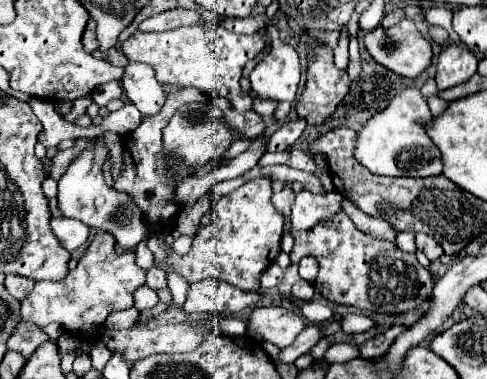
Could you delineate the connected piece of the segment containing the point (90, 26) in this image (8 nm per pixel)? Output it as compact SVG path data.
M89 19L87 21L87 27L85 27L85 33L83 33L83 47L87 53L93 53L97 49L97 39L95 39L95 21Z

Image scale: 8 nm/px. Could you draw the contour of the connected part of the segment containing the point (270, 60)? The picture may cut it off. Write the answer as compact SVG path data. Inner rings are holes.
M273 27L269 29L269 35L273 39L273 47L269 55L263 61L259 61L257 67L251 71L251 87L253 91L269 99L293 103L301 75L299 57L291 45L279 39Z

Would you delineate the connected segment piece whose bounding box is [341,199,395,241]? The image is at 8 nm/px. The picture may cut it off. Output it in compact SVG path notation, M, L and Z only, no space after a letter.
M349 199L343 201L343 207L341 207L341 209L343 209L343 211L355 221L355 225L361 227L363 231L367 229L369 233L373 233L373 235L377 235L377 237L381 237L381 239L391 239L391 241L395 241L395 229L393 229L393 225L389 225L387 221L365 215L365 213L359 211L359 207L357 207L355 203L351 203Z

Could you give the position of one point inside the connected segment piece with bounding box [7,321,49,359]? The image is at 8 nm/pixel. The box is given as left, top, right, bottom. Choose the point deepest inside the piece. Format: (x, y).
(27, 338)

